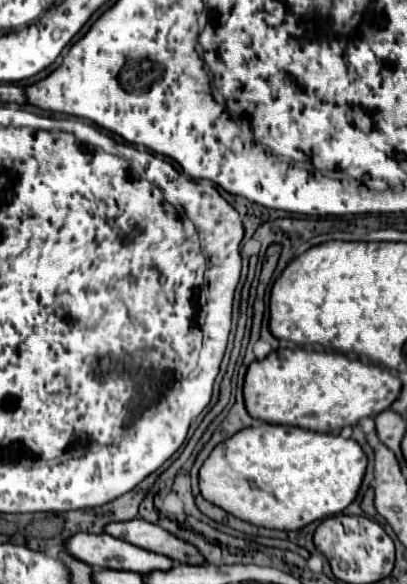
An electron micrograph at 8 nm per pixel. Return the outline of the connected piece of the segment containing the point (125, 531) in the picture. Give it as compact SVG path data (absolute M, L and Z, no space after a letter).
M132 519L124 523L110 523L106 527L108 535L114 535L122 541L134 543L142 549L148 551L158 551L166 557L172 557L178 563L188 563L188 565L206 565L206 559L202 553L188 541L178 539L170 531L148 523L144 519Z

